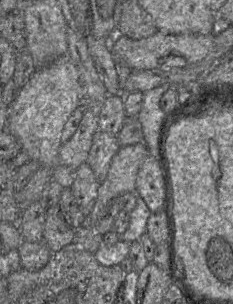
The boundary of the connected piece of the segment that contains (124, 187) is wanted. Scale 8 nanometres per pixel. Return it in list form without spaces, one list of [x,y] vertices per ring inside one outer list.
[[[144,142],[122,146],[113,156],[105,180],[100,184],[98,197],[89,215],[85,216],[85,225],[91,226],[100,212],[116,197],[136,191],[136,179],[139,168],[149,154]]]

